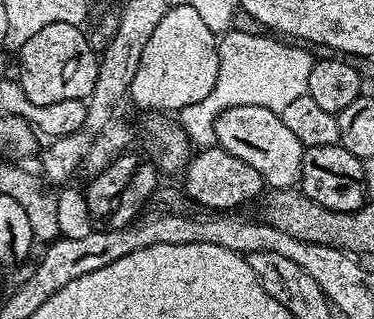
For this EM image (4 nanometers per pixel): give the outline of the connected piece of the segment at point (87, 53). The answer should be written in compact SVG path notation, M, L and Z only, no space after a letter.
M55 22L55 26L43 26L39 34L27 38L25 45L19 49L19 81L31 102L39 106L47 103L60 106L68 100L84 101L93 93L99 56L92 52L88 35L81 31L76 24Z

